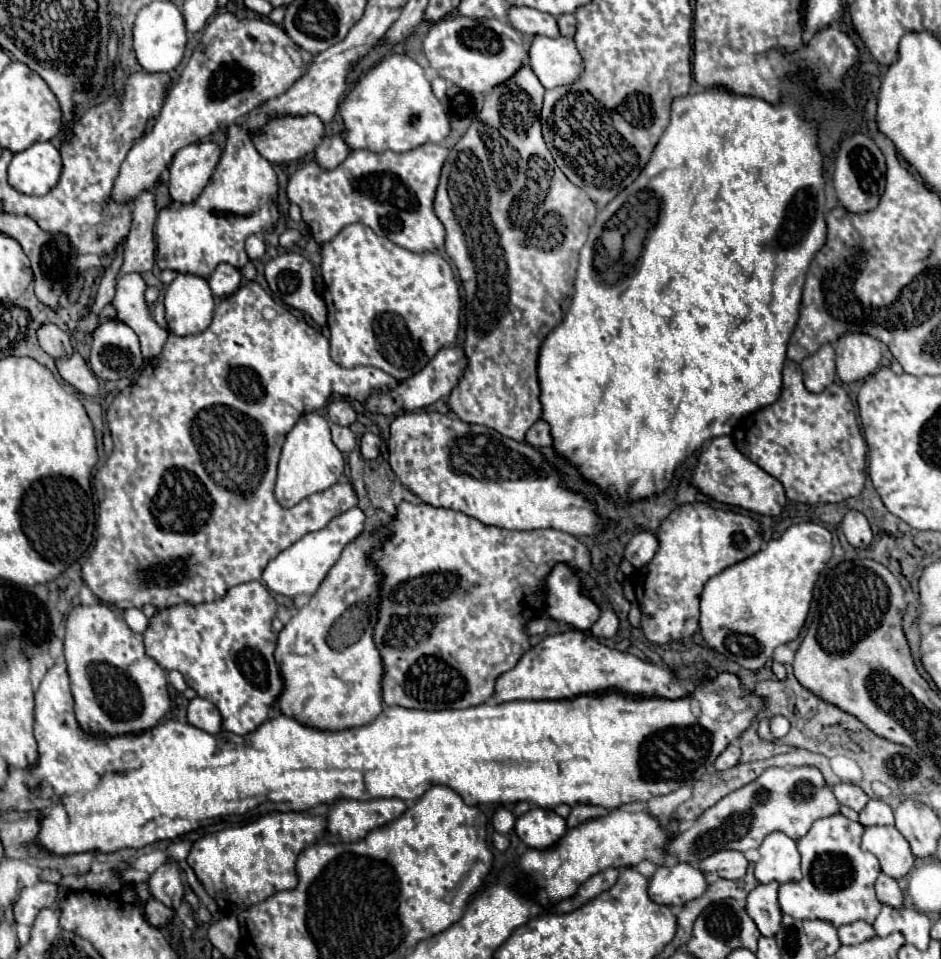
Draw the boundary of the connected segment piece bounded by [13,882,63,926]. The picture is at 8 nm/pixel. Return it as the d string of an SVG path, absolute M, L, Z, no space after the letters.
M37 882L31 888L23 888L19 894L19 900L13 906L15 922L31 926L41 908L53 906L57 902L57 896L61 890L63 888L59 884L49 884L49 882Z

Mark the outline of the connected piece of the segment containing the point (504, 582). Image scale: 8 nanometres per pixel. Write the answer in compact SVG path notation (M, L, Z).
M401 502L397 506L397 516L389 528L389 538L383 542L381 548L375 548L371 552L371 562L377 568L377 572L383 576L381 578L381 608L377 610L377 624L373 630L373 640L381 652L381 660L383 660L383 682L381 682L381 698L387 706L401 706L401 708L421 708L421 710L447 710L447 708L469 708L469 706L477 706L485 700L489 700L493 696L493 684L495 678L507 670L511 670L517 660L521 658L523 652L529 650L529 638L523 632L523 626L527 624L527 620L541 616L543 614L543 578L545 574L557 564L557 562L567 562L575 568L579 568L583 572L583 592L595 600L601 602L601 620L597 620L593 624L593 636L607 640L613 638L619 626L619 620L615 616L615 612L611 608L607 608L603 604L603 594L599 590L599 586L595 584L595 580L589 576L591 572L591 560L589 560L589 552L587 548L573 538L567 532L559 532L559 530L529 530L529 532L511 532L511 530L503 530L503 528L495 528L495 526L487 526L463 512L457 510L447 510L447 508L435 508L429 504L411 504L411 502Z

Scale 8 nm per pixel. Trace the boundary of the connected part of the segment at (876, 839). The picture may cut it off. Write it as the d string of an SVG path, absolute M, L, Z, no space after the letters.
M865 826L861 848L875 854L881 870L899 880L913 866L913 852L907 838L895 826Z

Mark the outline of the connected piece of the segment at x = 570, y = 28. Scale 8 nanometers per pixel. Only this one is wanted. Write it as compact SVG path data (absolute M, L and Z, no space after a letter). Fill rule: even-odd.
M563 14L563 16L557 16L557 22L559 22L559 30L563 36L569 36L573 38L573 32L575 32L575 16L573 14Z

